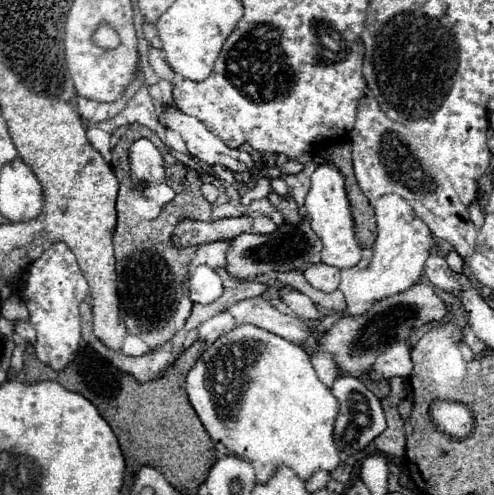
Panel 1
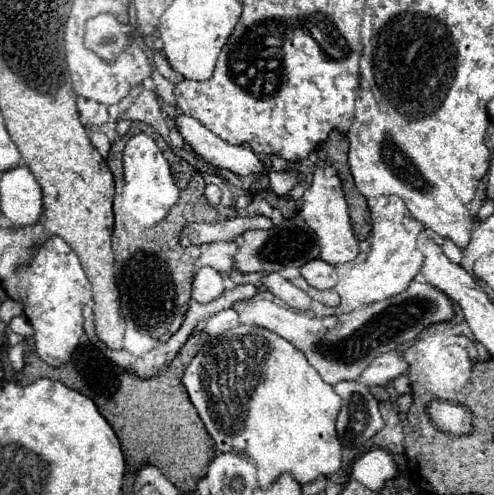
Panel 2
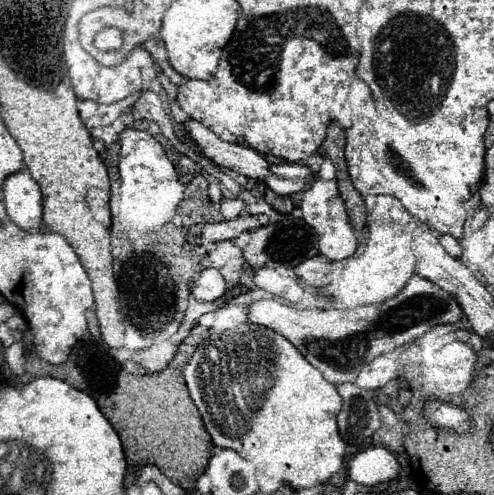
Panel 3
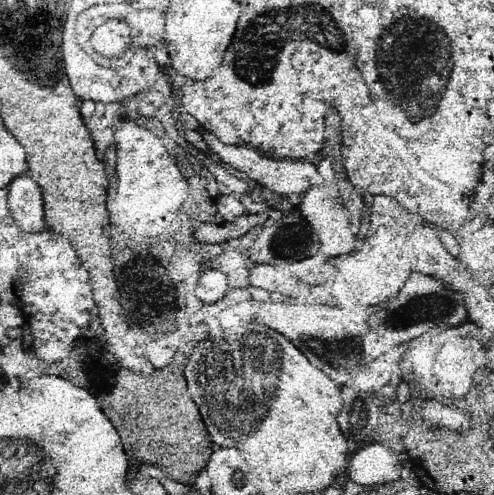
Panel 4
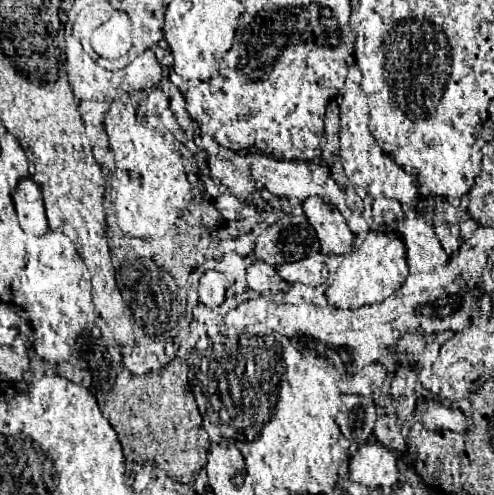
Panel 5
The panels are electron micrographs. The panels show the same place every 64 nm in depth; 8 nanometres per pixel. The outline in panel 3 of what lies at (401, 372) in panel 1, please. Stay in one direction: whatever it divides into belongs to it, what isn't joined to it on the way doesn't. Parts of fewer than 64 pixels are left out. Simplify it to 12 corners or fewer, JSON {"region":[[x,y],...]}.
{"region":[[390,356],[368,362],[354,380],[360,388],[382,388],[398,378]]}

